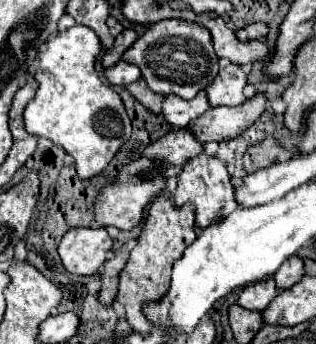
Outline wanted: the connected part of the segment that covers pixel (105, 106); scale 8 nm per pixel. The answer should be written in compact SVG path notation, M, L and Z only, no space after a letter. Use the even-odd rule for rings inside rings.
M75 25L57 33L39 51L41 63L35 71L39 89L25 107L27 131L59 143L75 159L81 179L101 173L117 149L131 137L131 119L121 97L103 83L95 71L99 53L99 37L85 25Z

